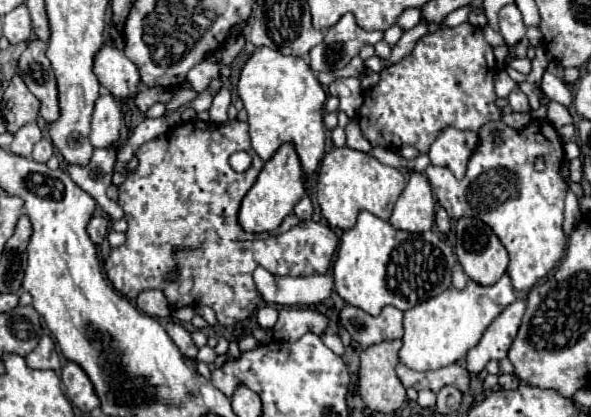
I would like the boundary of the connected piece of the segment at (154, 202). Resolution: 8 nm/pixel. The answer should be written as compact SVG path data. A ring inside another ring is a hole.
M201 120L185 122L179 128L175 128L167 140L165 134L145 142L137 150L139 168L127 176L127 180L119 186L119 200L117 204L123 206L125 220L129 224L127 228L127 242L123 246L111 248L111 254L105 260L105 272L111 284L117 292L121 292L131 302L143 292L151 288L161 288L171 304L171 308L185 308L185 306L209 306L215 310L217 320L221 326L235 326L237 322L247 320L263 302L259 296L259 290L253 280L253 272L257 266L263 266L273 276L311 276L311 274L327 274L329 264L335 256L339 238L335 232L319 222L301 222L293 226L291 230L269 236L269 238L255 238L245 236L237 214L243 196L249 192L249 188L255 184L263 160L257 156L257 152L251 148L247 122L233 120L233 134L229 136L231 128L225 126L213 126L205 124ZM231 150L245 150L253 156L253 166L239 174L229 166ZM175 248L183 248L181 258L175 258ZM173 268L179 270L179 278L175 282L165 282L167 272Z

